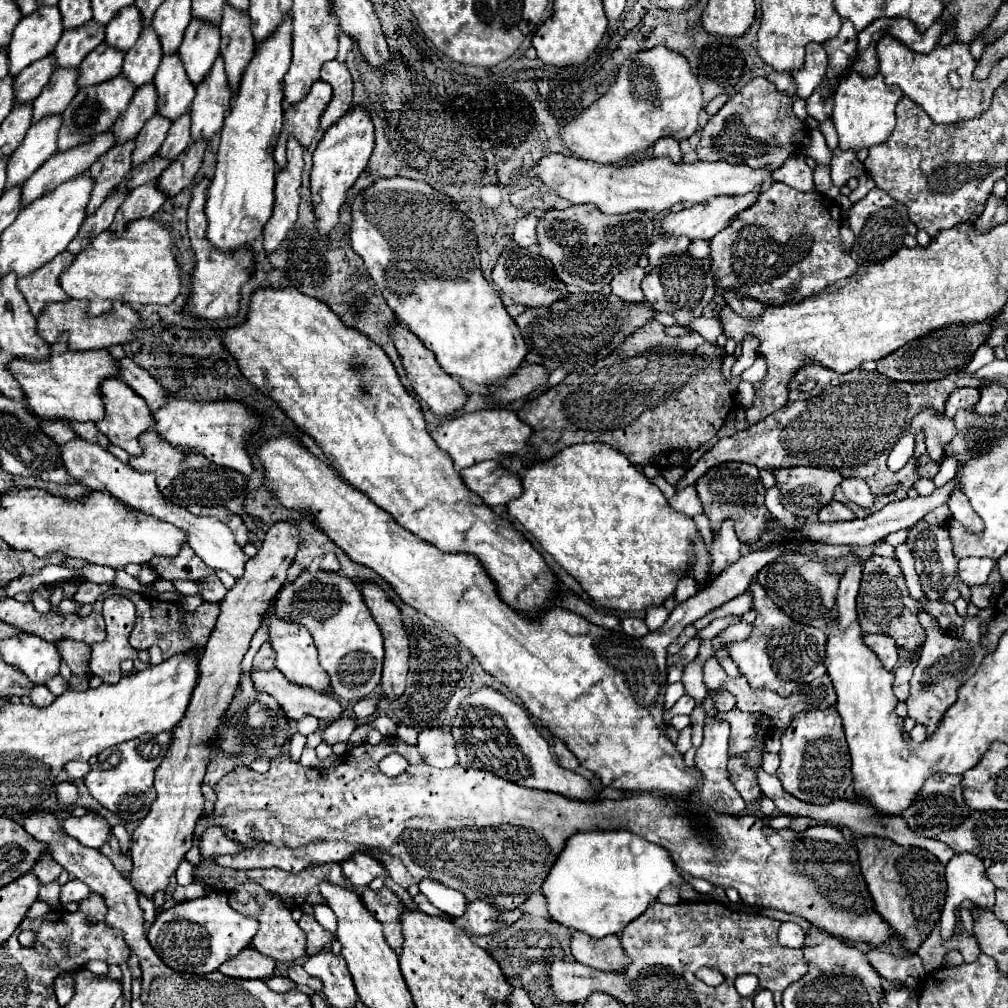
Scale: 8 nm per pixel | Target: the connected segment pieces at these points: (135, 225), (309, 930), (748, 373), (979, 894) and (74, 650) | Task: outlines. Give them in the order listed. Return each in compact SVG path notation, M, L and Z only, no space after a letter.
M136 219L128 223L124 239L112 239L110 231L94 237L90 247L60 275L60 285L72 299L90 301L90 315L108 313L114 301L170 305L182 289L180 265L172 247L174 239L164 225L154 219Z
M302 915L302 919L300 919L298 925L302 927L302 931L304 931L306 937L308 937L308 951L306 951L308 955L320 953L326 945L330 945L330 943L334 941L334 933L326 931L326 929L314 919L314 915Z
M758 353L756 363L754 363L750 369L746 369L746 371L742 373L742 379L744 379L744 381L750 381L752 385L756 385L756 383L764 381L766 369L768 369L768 367L766 367L766 361L764 361L764 357L760 357L760 353Z
M960 853L946 865L946 903L940 917L940 935L944 941L954 937L956 911L962 901L972 901L978 907L992 909L996 887L986 877L986 867L980 857L972 853Z
M58 641L56 647L60 649L60 655L64 659L64 663L72 669L72 673L76 677L84 677L88 679L90 673L88 673L88 657L92 655L92 647L90 645L84 645L80 641Z

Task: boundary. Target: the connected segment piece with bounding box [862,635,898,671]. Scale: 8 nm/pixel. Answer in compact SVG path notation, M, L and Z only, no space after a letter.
M864 635L862 639L876 653L876 657L880 657L884 669L892 671L892 667L898 661L898 649L896 649L896 643L892 641L892 637L888 637L888 635Z

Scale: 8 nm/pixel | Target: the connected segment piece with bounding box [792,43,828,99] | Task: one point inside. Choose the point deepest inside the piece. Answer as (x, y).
(810, 76)

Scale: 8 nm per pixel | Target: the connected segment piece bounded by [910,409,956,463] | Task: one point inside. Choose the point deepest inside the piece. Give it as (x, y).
(938, 430)

